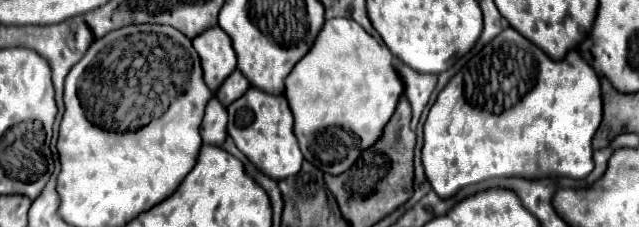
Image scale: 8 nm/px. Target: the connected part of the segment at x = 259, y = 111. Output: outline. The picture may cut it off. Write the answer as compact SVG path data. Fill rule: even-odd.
M249 88L229 108L229 136L235 146L269 178L283 180L299 172L303 154L293 134L293 114L285 96L273 96L259 88Z

